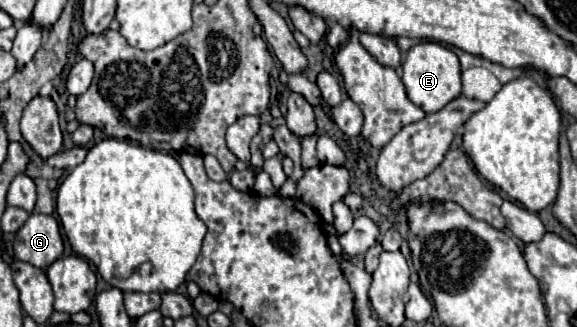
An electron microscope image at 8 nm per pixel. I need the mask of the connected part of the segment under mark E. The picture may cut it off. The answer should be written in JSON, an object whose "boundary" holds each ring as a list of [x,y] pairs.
{"boundary":[[[422,42],[412,46],[406,52],[406,58],[402,62],[402,82],[406,86],[408,98],[420,106],[426,114],[438,112],[444,108],[450,100],[454,100],[460,92],[460,62],[452,50],[448,50],[442,44],[436,42]]]}

